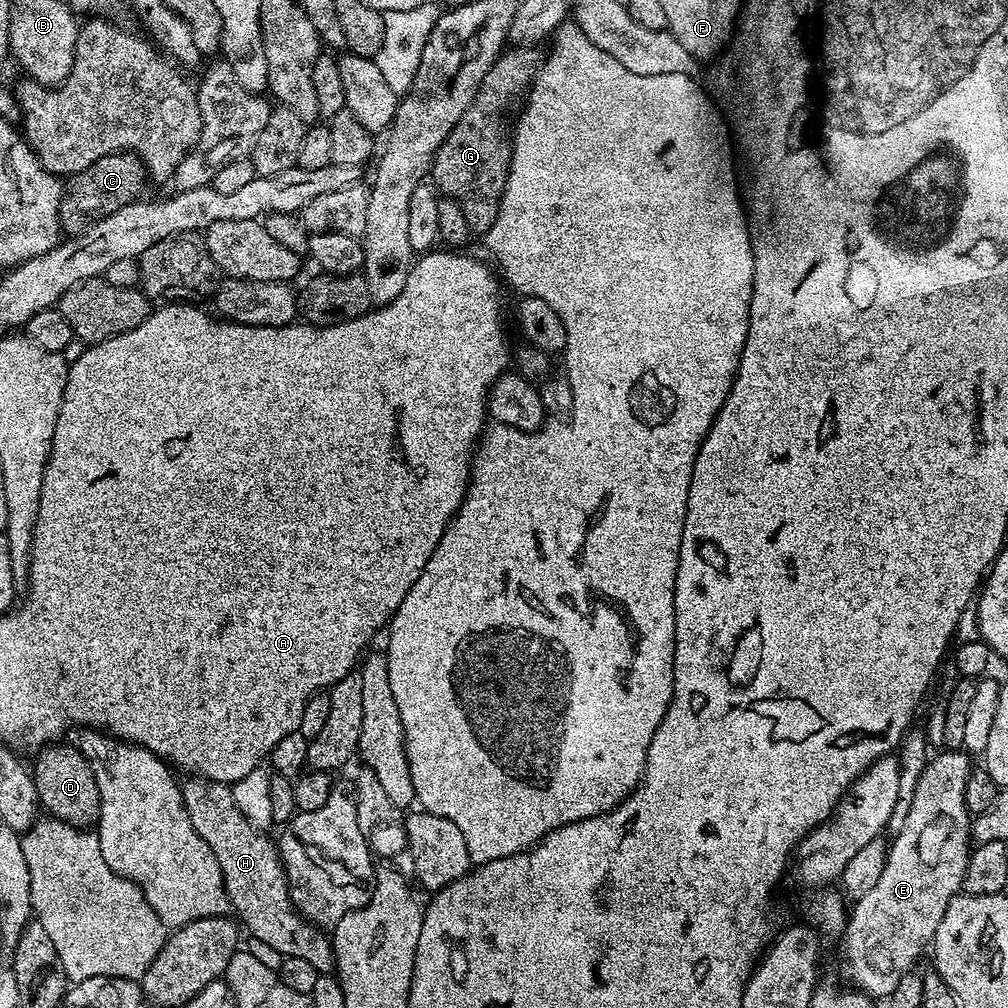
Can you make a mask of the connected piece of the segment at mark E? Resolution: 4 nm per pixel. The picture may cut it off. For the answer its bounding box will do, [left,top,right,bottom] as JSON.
[844,750,972,998]

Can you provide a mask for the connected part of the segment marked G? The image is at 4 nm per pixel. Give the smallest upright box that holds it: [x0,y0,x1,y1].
[430,46,542,234]

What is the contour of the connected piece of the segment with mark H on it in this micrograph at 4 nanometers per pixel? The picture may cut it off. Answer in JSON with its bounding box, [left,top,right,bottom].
[180,778,336,974]

